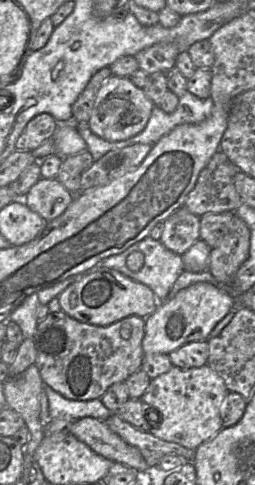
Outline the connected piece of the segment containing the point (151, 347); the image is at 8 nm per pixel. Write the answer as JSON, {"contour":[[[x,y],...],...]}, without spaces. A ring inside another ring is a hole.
{"contour":[[[199,282],[182,289],[173,298],[160,302],[156,311],[145,319],[144,354],[169,354],[187,343],[208,340],[212,329],[236,307],[236,302],[237,296],[229,289],[210,283]]]}

